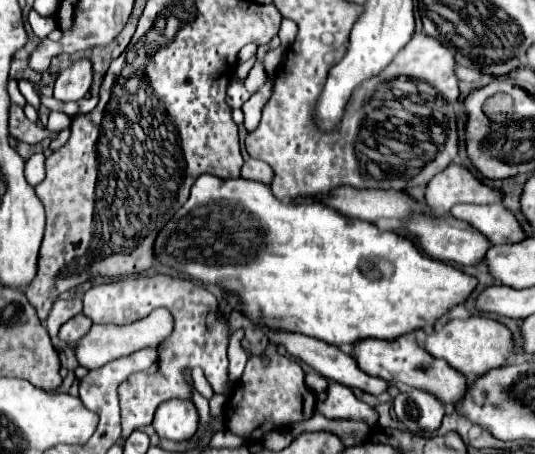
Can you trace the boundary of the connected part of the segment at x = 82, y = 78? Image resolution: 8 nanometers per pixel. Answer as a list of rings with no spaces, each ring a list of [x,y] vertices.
[[[79,58],[57,76],[55,98],[63,102],[81,100],[83,96],[89,94],[91,82],[93,82],[93,62],[89,58]]]

